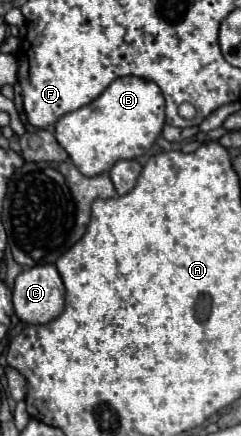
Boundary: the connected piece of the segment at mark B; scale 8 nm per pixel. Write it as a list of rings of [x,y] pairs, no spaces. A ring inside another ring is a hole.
[[[115,79],[95,101],[63,115],[55,123],[55,139],[69,153],[71,161],[87,177],[109,173],[121,159],[141,157],[159,137],[165,123],[165,101],[161,89],[147,79]]]

